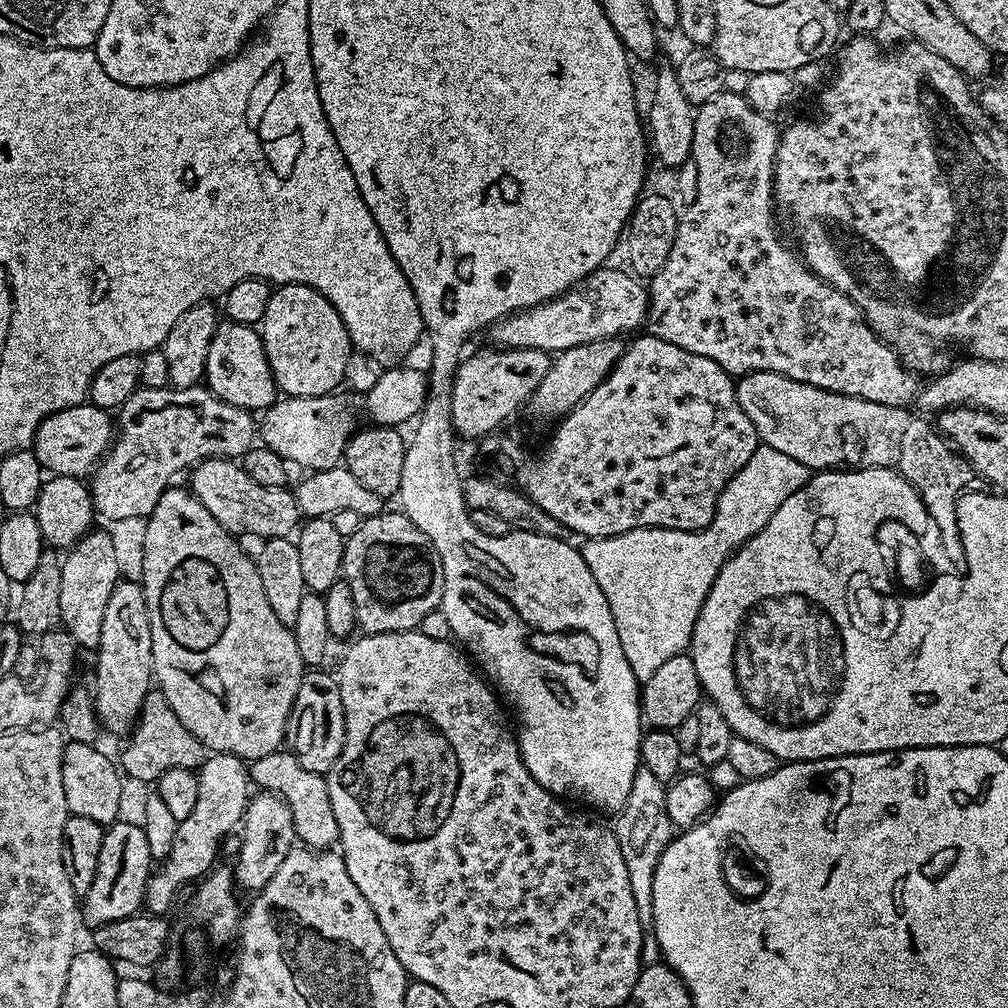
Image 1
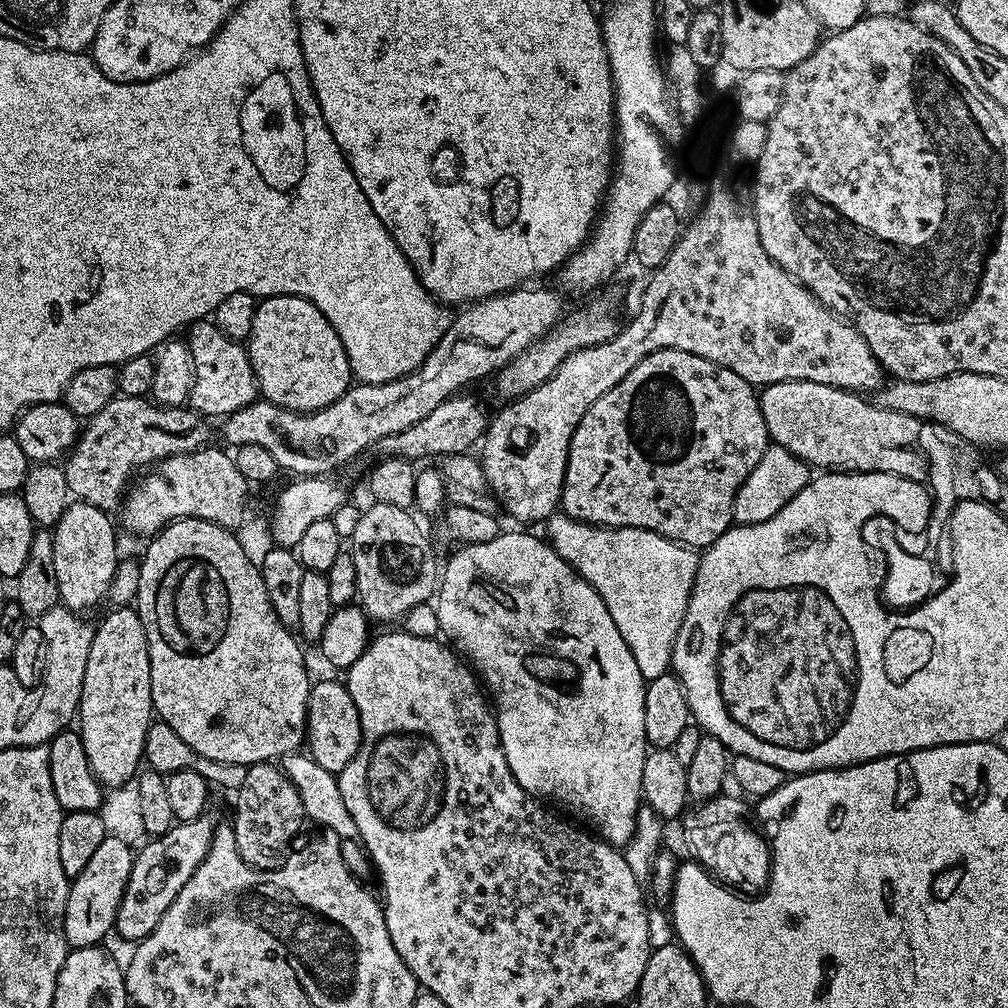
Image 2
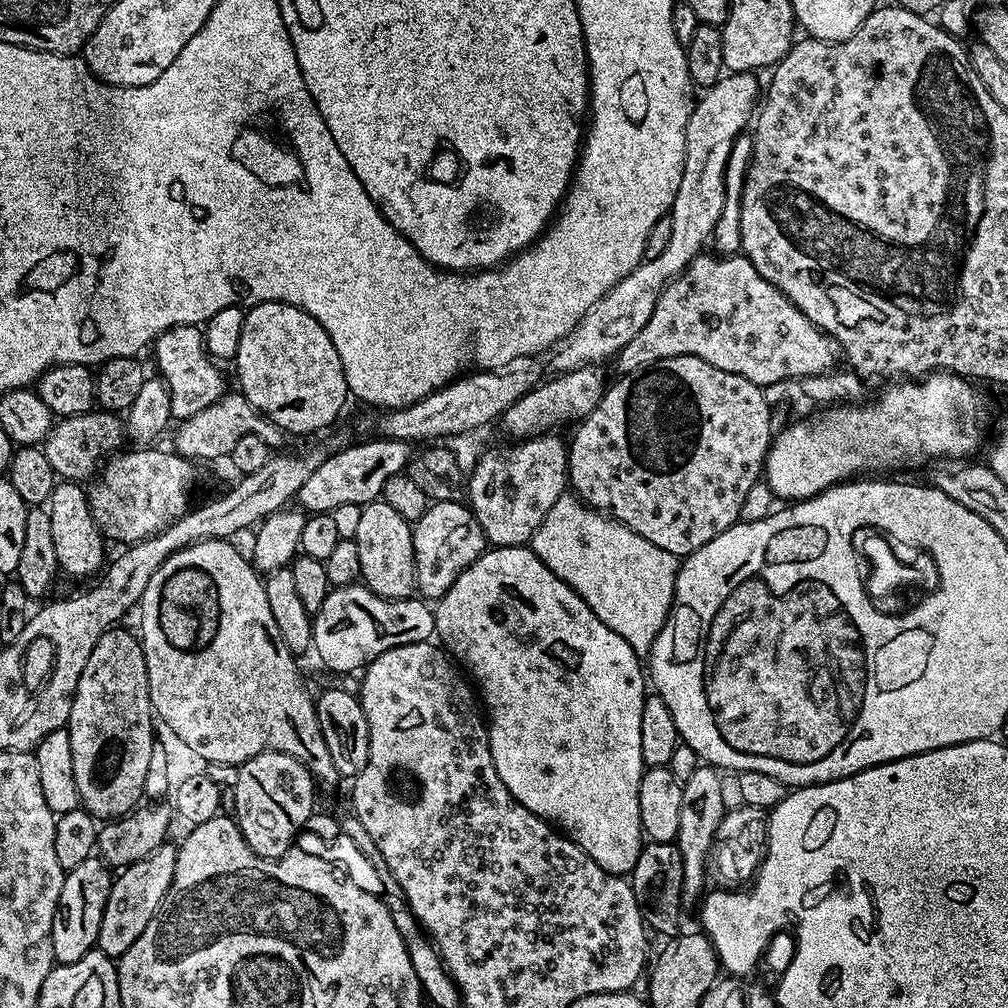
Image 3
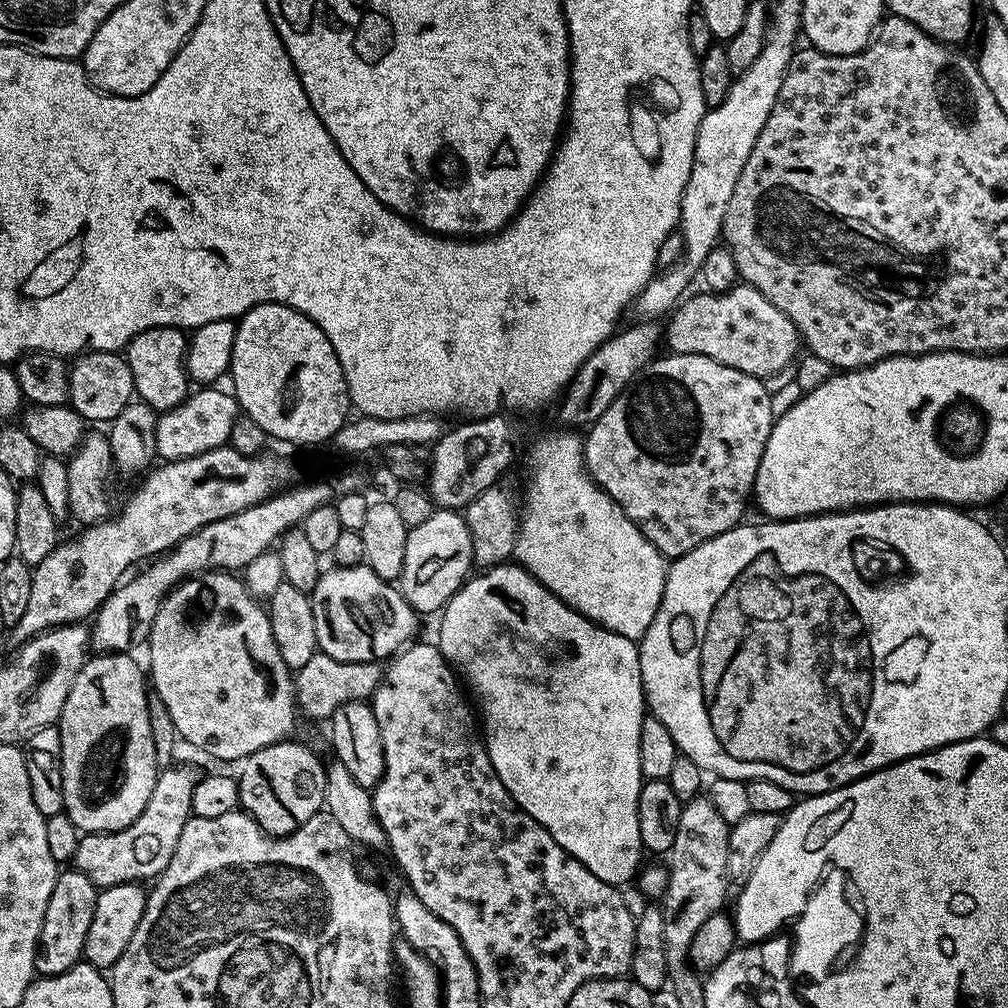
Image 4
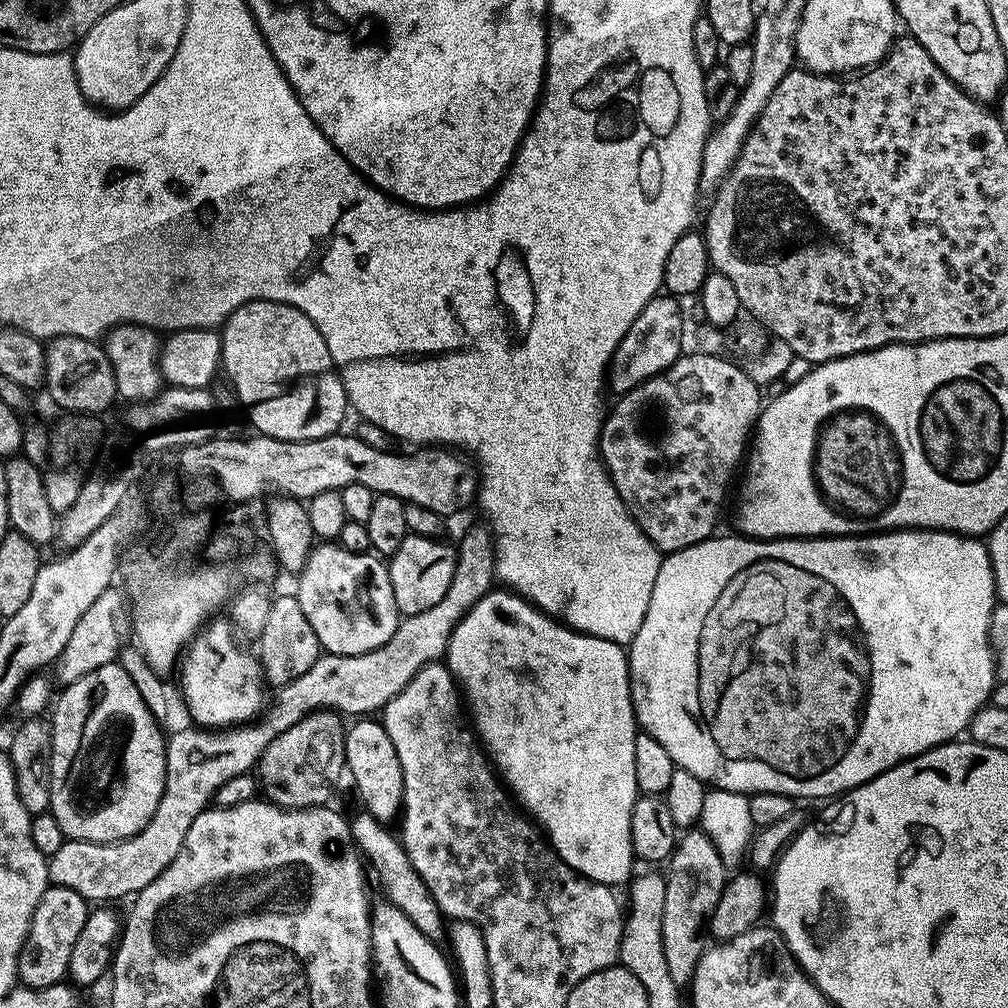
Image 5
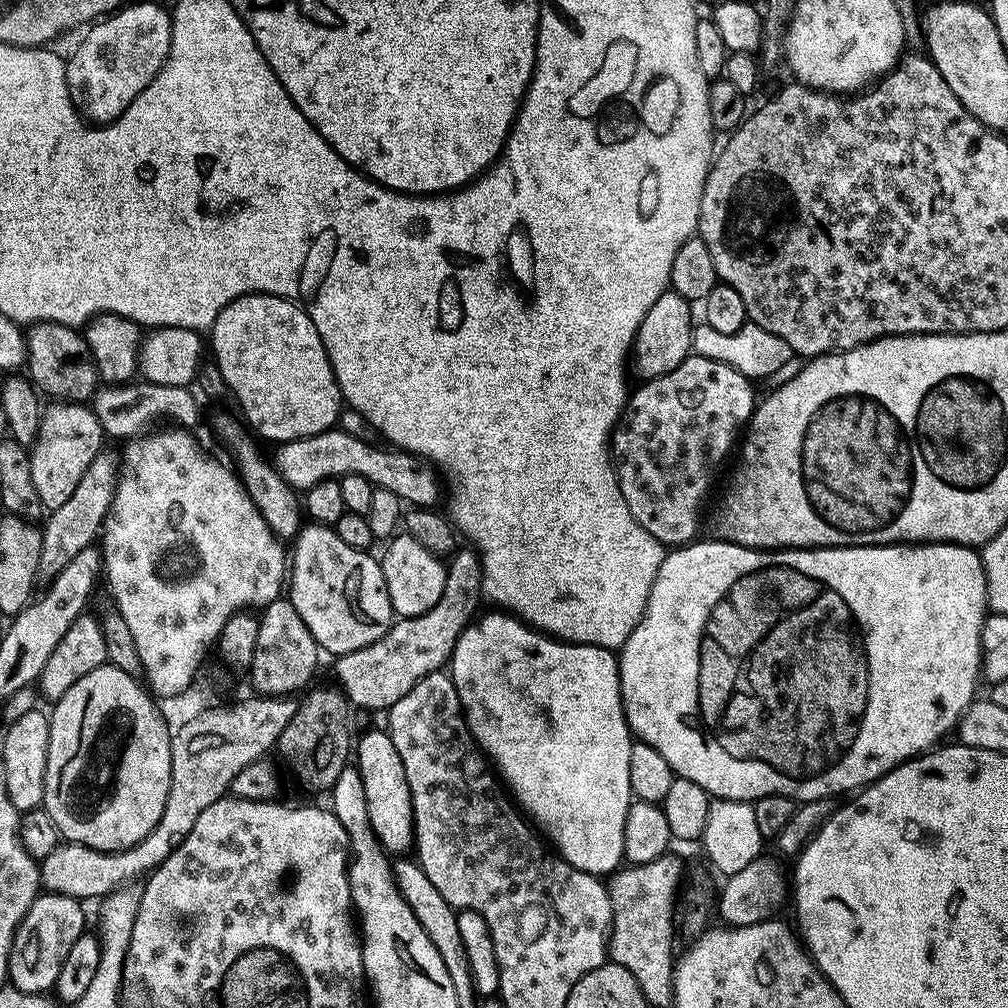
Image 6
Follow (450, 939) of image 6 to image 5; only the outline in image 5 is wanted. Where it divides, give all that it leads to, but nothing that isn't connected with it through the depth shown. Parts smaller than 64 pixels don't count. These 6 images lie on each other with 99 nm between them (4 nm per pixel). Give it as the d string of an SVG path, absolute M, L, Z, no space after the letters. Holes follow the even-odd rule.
M367 810L361 811L361 816L351 817L350 827L352 840L356 843L361 857L370 865L371 871L372 868L376 871L376 876L388 895L385 896L387 903L402 910L402 914L406 914L406 918L410 918L410 922L414 922L414 926L418 926L418 930L422 930L422 934L426 934L428 940L443 941L446 936L446 917L434 902L426 882L422 882L418 870L414 870L397 833L395 836L388 829L391 827L387 823L376 820Z

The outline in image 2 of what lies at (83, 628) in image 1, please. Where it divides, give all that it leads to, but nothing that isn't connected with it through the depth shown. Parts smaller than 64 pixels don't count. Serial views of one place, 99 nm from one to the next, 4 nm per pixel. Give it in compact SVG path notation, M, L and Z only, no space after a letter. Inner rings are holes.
M71 501L54 525L54 574L61 603L72 611L86 609L104 600L120 561L111 515L96 506Z

